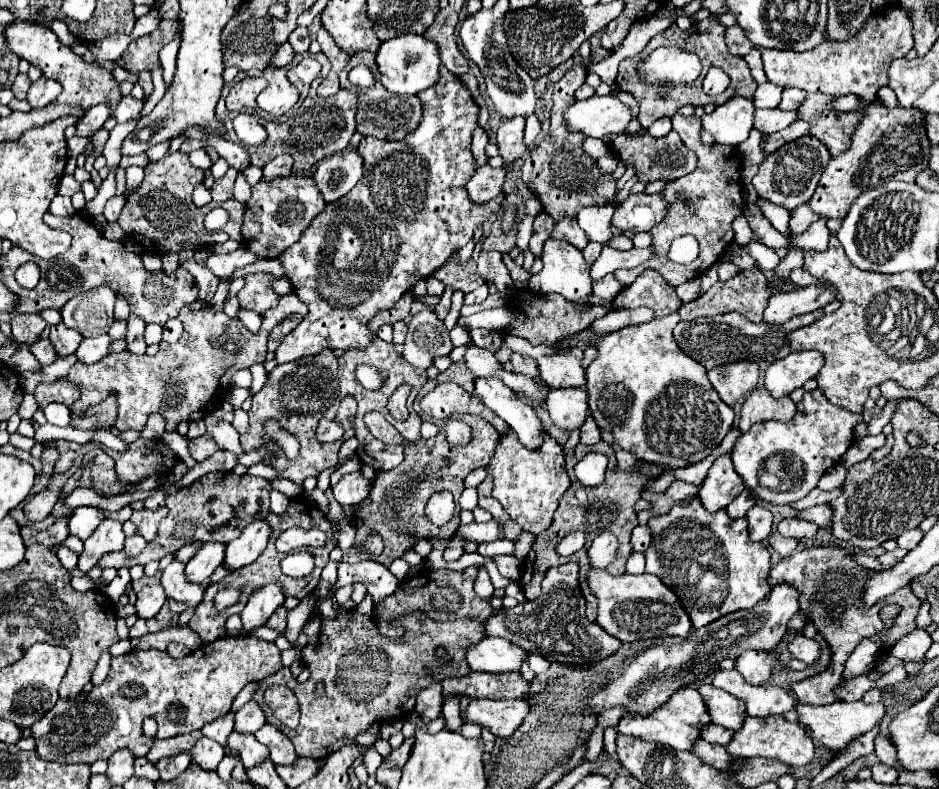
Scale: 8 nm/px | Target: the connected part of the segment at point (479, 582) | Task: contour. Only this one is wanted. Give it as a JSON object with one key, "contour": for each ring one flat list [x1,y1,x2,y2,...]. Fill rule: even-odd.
{"contour":[[480,565,478,569,477,579,475,581,474,589,479,597,492,597,494,595,494,587,492,587,492,581,490,581,490,575,486,571,486,567]]}

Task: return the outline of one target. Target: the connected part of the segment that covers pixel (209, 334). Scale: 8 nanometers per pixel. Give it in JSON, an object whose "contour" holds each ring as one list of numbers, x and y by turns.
{"contour":[[282,295,274,309,268,309,262,317,258,333,250,333,240,321,226,317,224,313,212,311,210,305,190,303,178,315,184,325,184,335,178,343,160,343,160,351,154,357,134,355,130,351,112,353,104,361,94,365,76,363,68,371,68,379,78,383,82,389,76,405,70,407,72,413,88,405,104,401,110,393,118,395,118,419,116,429,142,431,152,413,162,415,166,421,166,431,176,431,180,421,198,421,220,407,224,393,230,389,230,379,238,369,248,369,254,363,266,361,266,341,270,329,276,327,288,315,306,315,306,305,294,295]]}

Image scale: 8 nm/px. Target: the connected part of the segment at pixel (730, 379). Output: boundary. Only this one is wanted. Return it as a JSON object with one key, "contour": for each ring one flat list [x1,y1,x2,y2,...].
{"contour":[[738,361,730,365,720,365,708,371,712,387,718,391,726,405,734,405,738,399,748,395,758,381,758,363]]}

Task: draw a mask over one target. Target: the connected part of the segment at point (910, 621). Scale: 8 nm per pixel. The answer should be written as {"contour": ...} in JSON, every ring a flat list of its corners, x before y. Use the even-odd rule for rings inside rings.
{"contour":[[810,547,810,549,804,549,800,553,794,553,794,555,782,559,778,565,772,567,770,577,768,577,770,587,786,583,786,585,792,585,800,593,798,595,800,609,808,613,808,621,828,641,830,651,832,651,830,665,820,675,792,683,790,691,798,701,804,701,808,705,832,705,834,701,838,701,834,689,842,683,844,663,864,639,884,635,882,649,880,649,880,655,882,655,900,637,904,637,916,629,916,615,920,611,922,601,910,591,910,587,906,585,906,587,898,589,896,593,888,595,886,599,880,599,878,605,866,607,862,601,866,579,868,579,868,569,854,561,854,551,844,549,844,547],[886,603,898,603,902,607,902,613,894,619,892,627,884,627,884,623,878,617,878,611]]}

